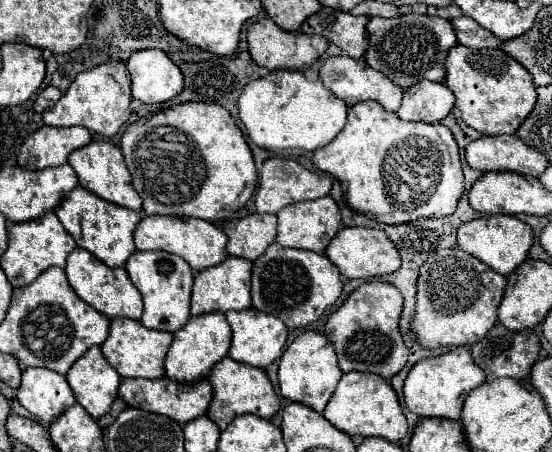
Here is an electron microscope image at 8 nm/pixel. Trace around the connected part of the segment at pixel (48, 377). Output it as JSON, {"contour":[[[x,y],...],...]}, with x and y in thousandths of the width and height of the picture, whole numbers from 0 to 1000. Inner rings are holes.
{"contour":[[[47,814],[29,881],[65,929],[76,934],[101,929],[120,903],[138,894],[120,836],[87,814]]]}

